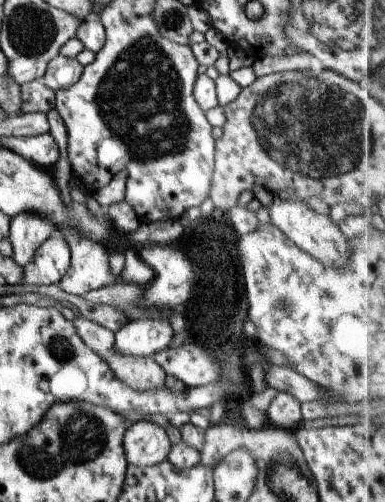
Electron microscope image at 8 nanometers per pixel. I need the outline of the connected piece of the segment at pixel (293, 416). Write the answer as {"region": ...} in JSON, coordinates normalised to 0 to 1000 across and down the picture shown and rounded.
{"region":[[[738,779],[714,787],[714,795],[704,799],[691,823],[701,847],[725,849],[730,855],[766,859],[787,837],[777,799]]]}

